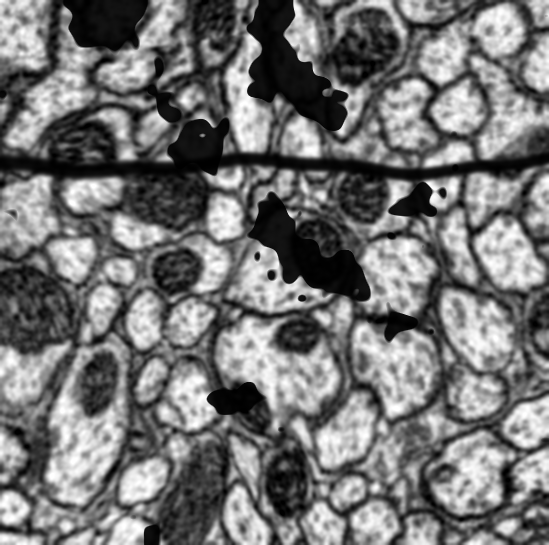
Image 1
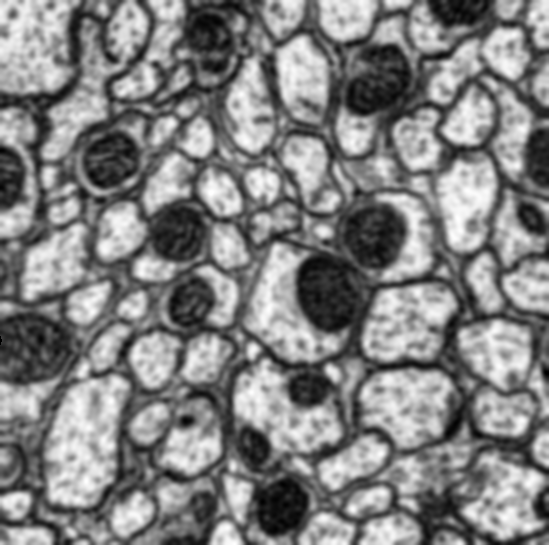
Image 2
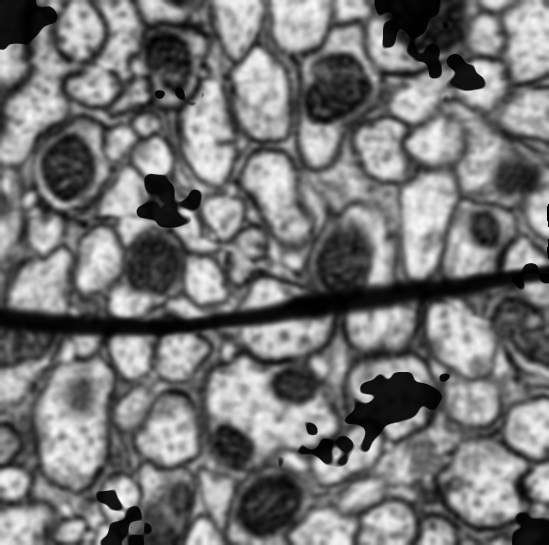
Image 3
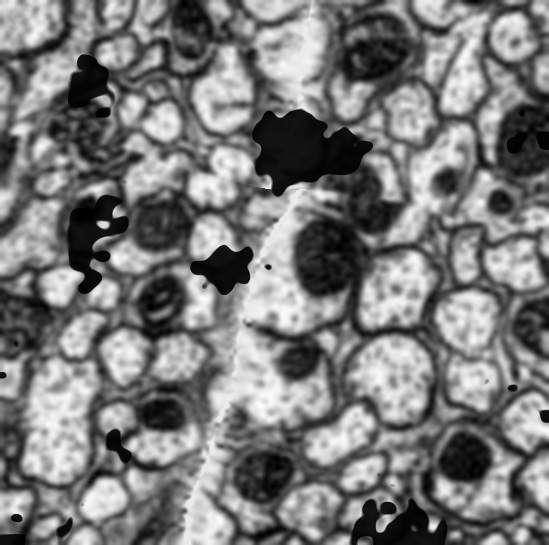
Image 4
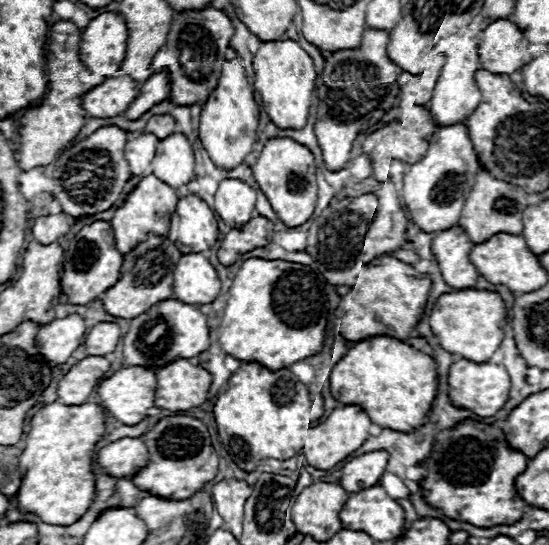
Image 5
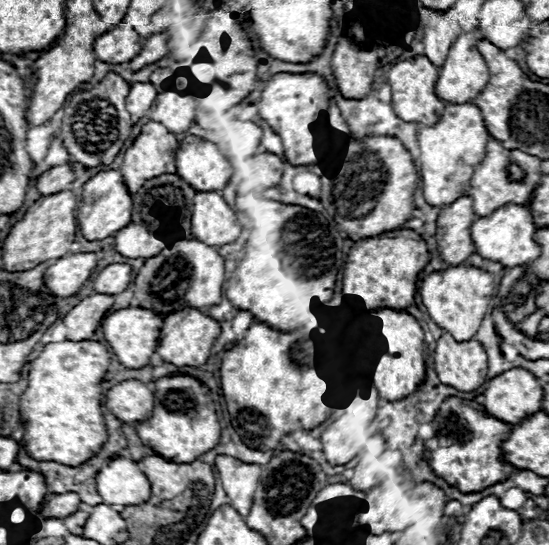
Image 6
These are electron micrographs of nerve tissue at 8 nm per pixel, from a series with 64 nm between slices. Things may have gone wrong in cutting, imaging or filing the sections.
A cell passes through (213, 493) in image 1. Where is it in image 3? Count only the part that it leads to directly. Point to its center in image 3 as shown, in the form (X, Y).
(150, 541)

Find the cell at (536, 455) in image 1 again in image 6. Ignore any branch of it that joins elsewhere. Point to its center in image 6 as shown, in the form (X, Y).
(547, 446)

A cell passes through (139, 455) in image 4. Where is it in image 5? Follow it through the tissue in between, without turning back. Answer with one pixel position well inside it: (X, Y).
(185, 460)

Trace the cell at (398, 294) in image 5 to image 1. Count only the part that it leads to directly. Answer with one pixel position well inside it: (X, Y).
(391, 281)

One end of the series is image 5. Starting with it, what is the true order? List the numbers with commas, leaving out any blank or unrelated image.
5, 4, 6, 2, 3, 1

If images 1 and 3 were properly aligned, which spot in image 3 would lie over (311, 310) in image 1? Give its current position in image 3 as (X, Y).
(305, 359)

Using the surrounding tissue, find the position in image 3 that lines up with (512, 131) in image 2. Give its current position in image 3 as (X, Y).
(480, 151)

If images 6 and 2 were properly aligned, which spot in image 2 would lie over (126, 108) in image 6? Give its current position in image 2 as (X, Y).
(147, 141)

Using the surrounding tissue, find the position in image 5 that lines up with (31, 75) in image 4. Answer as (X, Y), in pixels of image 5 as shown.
(23, 132)

